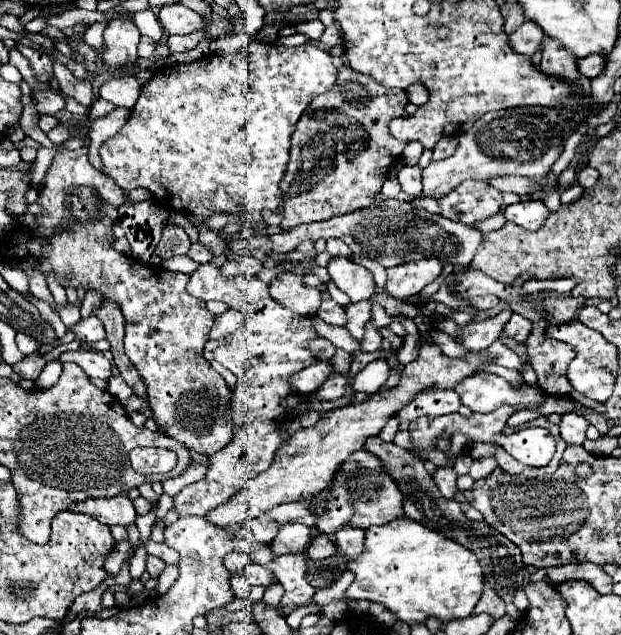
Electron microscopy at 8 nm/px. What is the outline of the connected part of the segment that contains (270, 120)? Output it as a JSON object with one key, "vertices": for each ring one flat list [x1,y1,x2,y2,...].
{"vertices":[[254,40,246,50,240,50,236,54,228,54,228,56,218,56,218,54,210,54,208,58,202,58,198,62,192,64,176,64,176,66,164,66,160,70,156,70,154,78,150,82,146,82,142,86,140,98,136,102,136,106,130,110,130,118,126,120,126,124,122,126,122,130,106,140,100,146,100,160,102,160,102,168,104,174,114,178,116,184,124,190,130,192,134,188,146,188,152,198,164,206,166,210,172,212,184,212,184,214,194,214,198,218,202,218,202,226,206,230,210,230,210,216,216,214,240,214,244,218,244,222,252,228,254,236,258,234,268,234,266,228,268,224,264,222,264,212,274,212,278,208,278,204,282,202,282,190,280,190,280,180,286,174,286,164,290,160,290,136,296,128,298,118,302,116,302,112,306,110,306,106,322,92,330,90,330,86,334,86,336,82,336,68,332,64,332,56,324,50,314,48,312,44,302,44,302,46,294,46,294,48,286,48,286,46,276,46,276,44,264,44,260,40]]}

